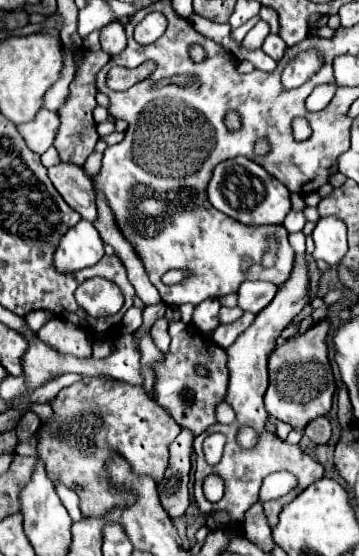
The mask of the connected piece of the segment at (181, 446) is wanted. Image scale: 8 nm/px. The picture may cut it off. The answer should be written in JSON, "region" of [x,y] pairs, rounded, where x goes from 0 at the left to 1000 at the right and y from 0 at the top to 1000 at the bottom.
{"region":[[[510,772],[487,797],[476,797],[476,822],[471,840],[460,847],[460,862],[443,869],[443,897],[476,933],[493,933],[526,912],[526,844],[532,844],[532,815],[538,815],[538,790],[532,775]]]}

